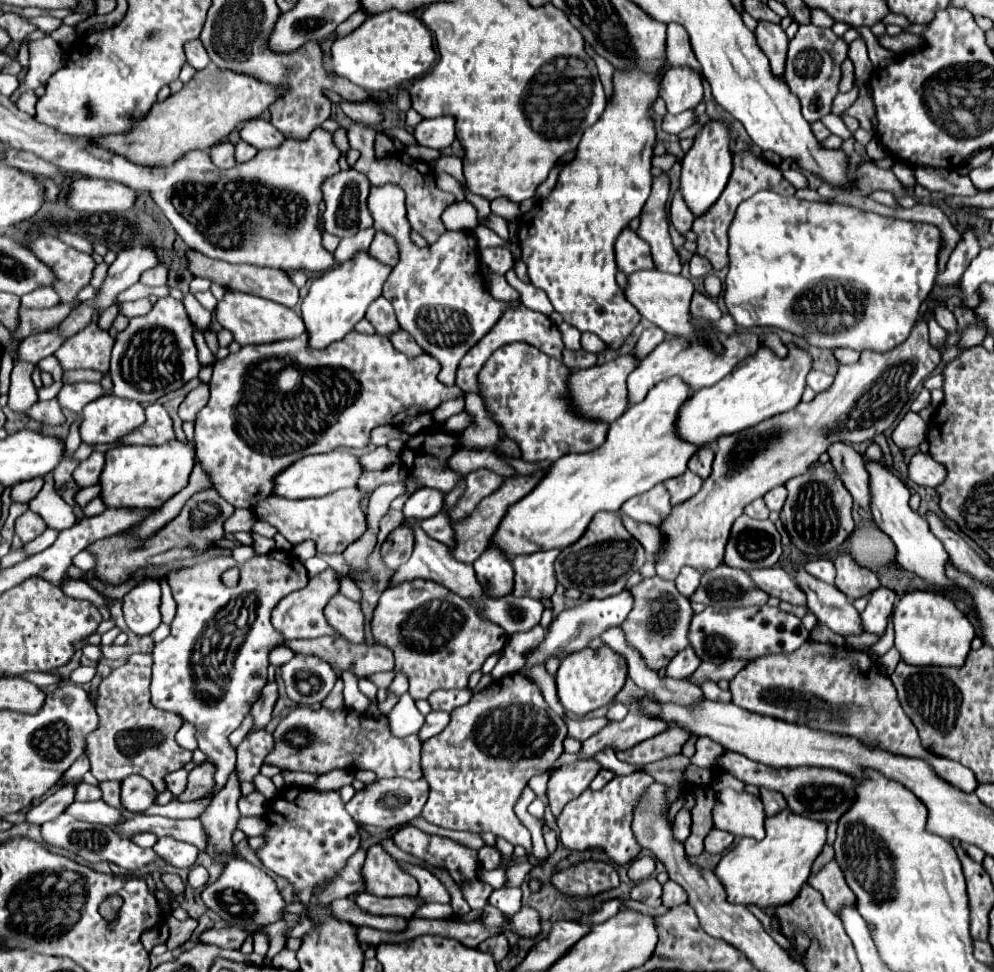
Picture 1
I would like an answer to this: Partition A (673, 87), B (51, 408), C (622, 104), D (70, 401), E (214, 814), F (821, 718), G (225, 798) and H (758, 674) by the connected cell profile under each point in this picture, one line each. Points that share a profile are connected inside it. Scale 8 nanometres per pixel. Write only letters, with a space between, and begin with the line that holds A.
A
B
C
D
E G
F H

